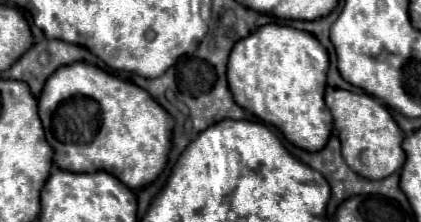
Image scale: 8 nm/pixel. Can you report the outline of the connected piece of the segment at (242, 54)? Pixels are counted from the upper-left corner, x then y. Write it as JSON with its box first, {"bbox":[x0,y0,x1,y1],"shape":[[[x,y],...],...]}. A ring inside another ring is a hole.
{"bbox":[227,23,333,151],"shape":[[[271,23],[235,43],[227,63],[227,79],[233,99],[243,109],[275,125],[289,143],[305,151],[319,151],[333,129],[323,101],[327,69],[327,49],[311,33]]]}

